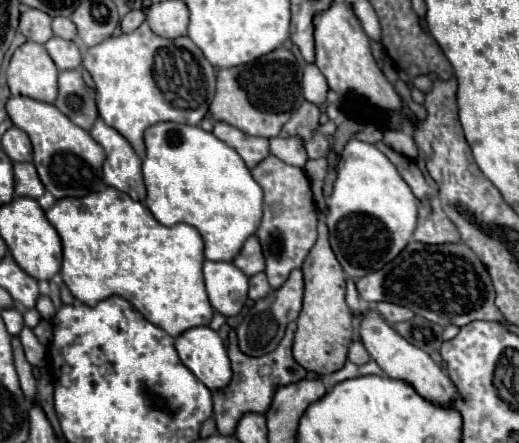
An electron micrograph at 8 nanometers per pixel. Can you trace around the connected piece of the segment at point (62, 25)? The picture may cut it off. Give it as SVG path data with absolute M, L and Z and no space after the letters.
M63 16L53 18L53 34L59 36L59 38L65 38L65 40L75 40L77 38L75 24L71 24L71 20L63 18Z

